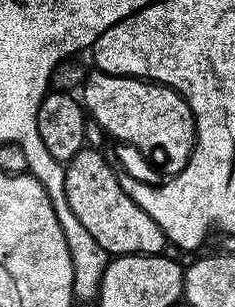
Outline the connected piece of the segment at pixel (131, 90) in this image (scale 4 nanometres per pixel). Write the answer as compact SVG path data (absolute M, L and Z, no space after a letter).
M103 72L89 73L84 79L83 88L85 96L82 105L85 111L92 120L101 125L109 139L117 138L118 141L133 146L150 165L157 166L164 176L180 174L182 168L186 168L192 149L196 147L196 118L181 94L176 93L169 86L160 85L159 82Z

